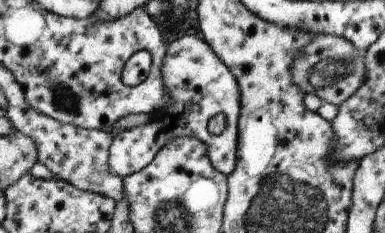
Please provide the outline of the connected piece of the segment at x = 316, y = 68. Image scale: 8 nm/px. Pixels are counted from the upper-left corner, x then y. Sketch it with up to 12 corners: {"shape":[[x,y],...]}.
{"shape":[[317,34],[291,61],[304,94],[339,105],[361,87],[364,53]]}

